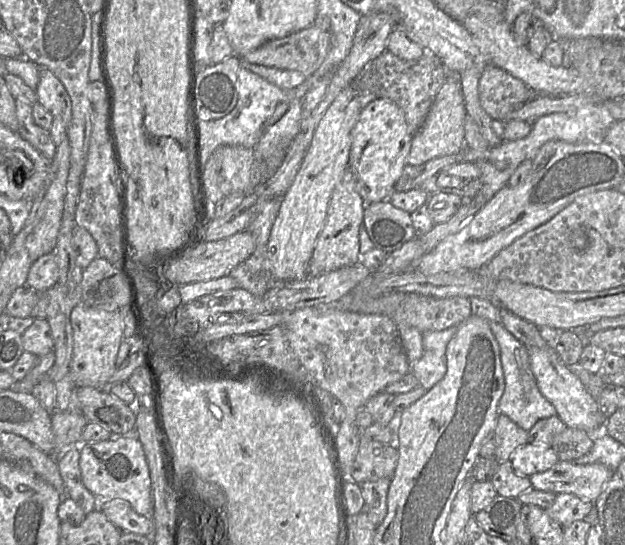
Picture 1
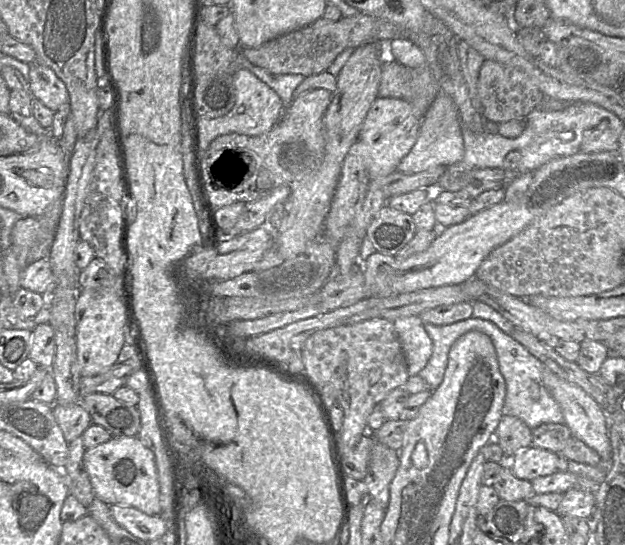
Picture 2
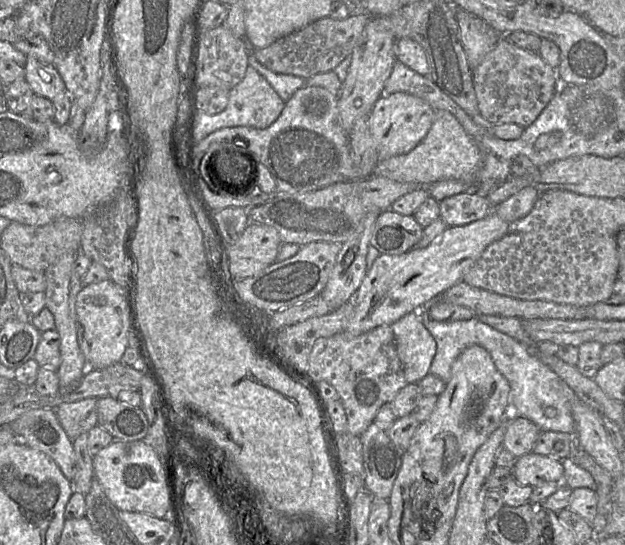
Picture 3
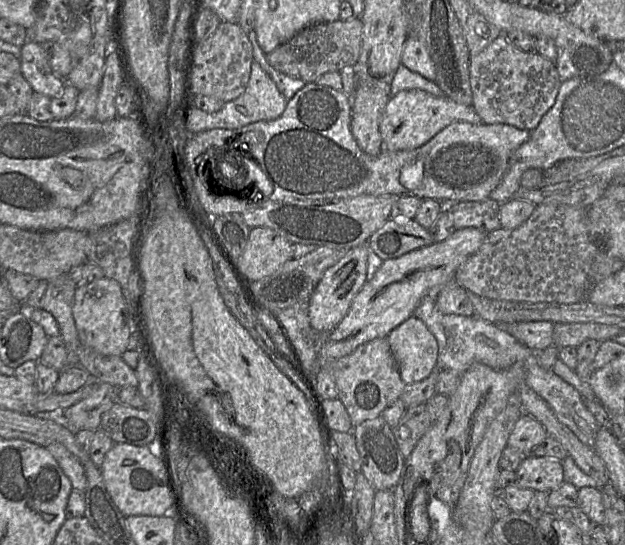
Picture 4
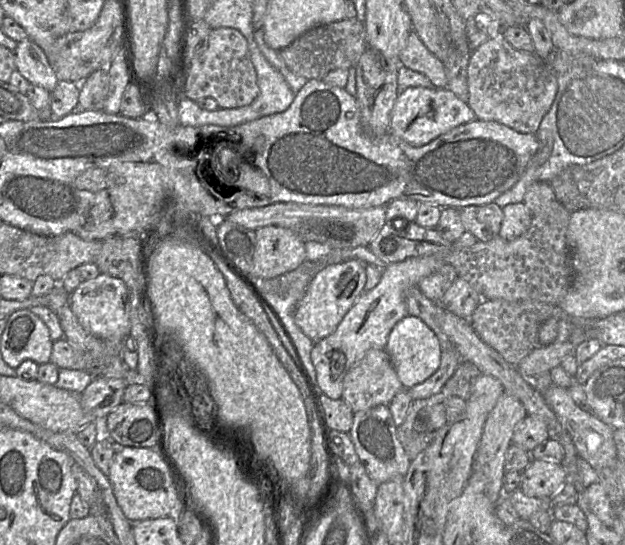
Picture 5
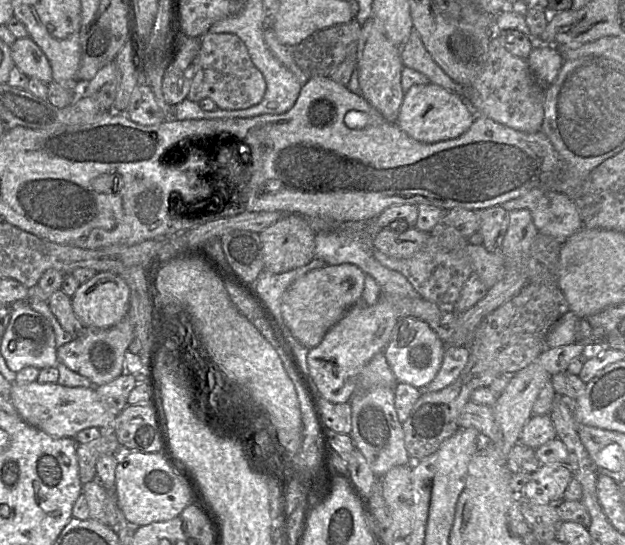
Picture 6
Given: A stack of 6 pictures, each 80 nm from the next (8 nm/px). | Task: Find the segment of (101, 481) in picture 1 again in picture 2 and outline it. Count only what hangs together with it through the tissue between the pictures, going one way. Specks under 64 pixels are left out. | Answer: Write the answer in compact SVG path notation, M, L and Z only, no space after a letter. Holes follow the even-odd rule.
M112 437L106 443L86 449L83 463L95 497L108 505L132 507L149 516L160 516L159 483L154 456L138 437Z

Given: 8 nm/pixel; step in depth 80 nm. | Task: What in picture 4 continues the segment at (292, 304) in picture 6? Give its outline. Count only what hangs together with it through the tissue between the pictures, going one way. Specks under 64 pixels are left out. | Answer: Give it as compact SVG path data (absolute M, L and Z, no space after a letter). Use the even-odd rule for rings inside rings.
M369 243L349 249L335 265L326 270L308 303L311 328L318 333L329 333L342 321L350 306L366 282Z

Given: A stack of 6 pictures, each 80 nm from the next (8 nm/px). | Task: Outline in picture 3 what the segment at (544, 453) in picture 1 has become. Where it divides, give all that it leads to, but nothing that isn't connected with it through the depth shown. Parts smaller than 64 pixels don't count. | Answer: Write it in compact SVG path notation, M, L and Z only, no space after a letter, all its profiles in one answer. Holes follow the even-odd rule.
M532 451L516 458L512 474L519 484L537 487L547 482L562 482L564 467L562 460Z

